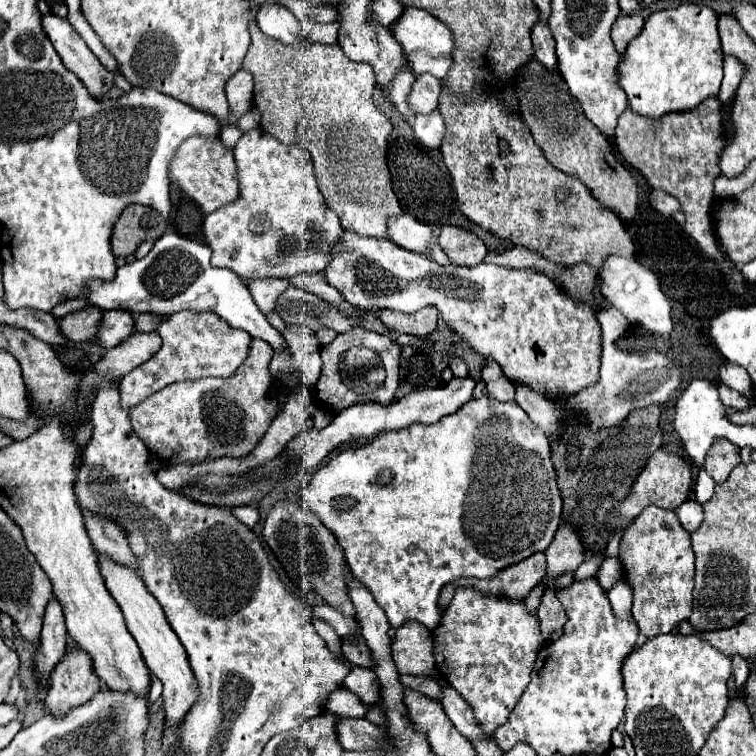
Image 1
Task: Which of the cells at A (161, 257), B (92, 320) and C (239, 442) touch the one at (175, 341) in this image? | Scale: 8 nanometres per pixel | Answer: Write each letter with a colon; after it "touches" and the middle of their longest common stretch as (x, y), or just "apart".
A: touches (211, 313)
B: apart
C: touches (195, 379)

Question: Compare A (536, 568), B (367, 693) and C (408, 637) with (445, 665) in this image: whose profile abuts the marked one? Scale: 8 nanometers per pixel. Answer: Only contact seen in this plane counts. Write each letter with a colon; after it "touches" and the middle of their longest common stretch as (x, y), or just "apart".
A: touches (482, 593)
B: apart
C: touches (432, 650)

